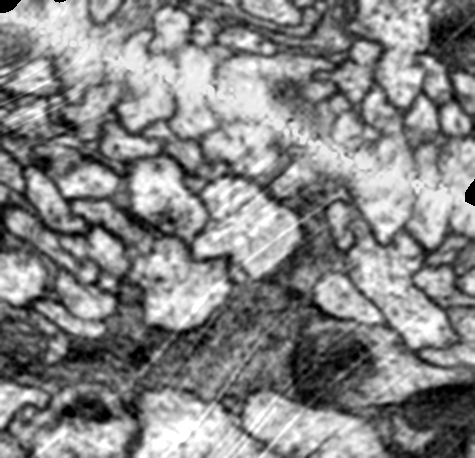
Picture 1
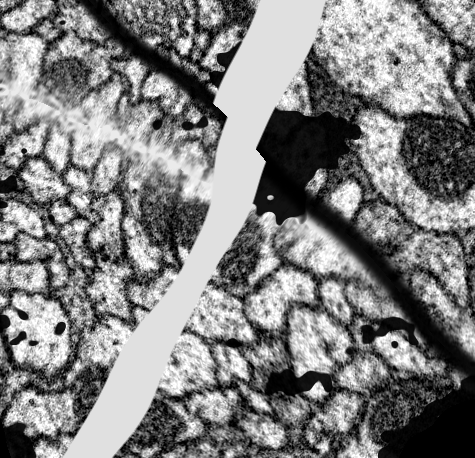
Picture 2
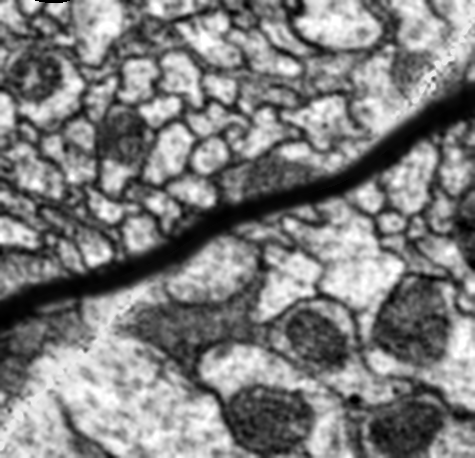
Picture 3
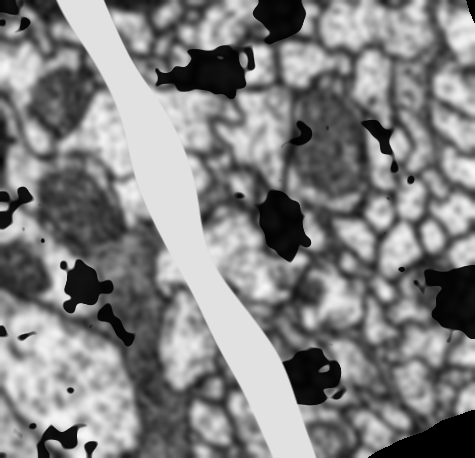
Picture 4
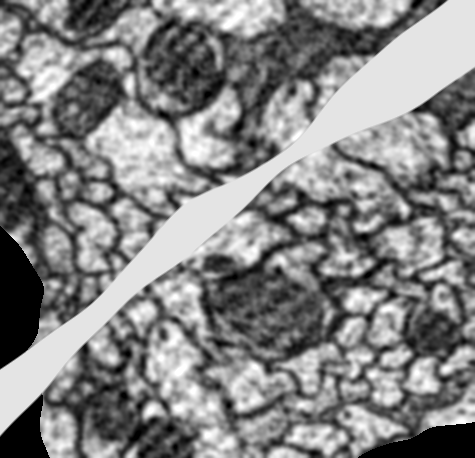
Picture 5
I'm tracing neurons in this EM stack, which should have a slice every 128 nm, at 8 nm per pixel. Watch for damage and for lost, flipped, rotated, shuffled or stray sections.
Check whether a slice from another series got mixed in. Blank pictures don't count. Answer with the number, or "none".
none

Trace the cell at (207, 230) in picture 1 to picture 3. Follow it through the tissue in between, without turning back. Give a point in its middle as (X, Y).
(215, 263)

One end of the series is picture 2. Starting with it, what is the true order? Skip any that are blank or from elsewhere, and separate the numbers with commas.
2, 3, 5, 4, 1

